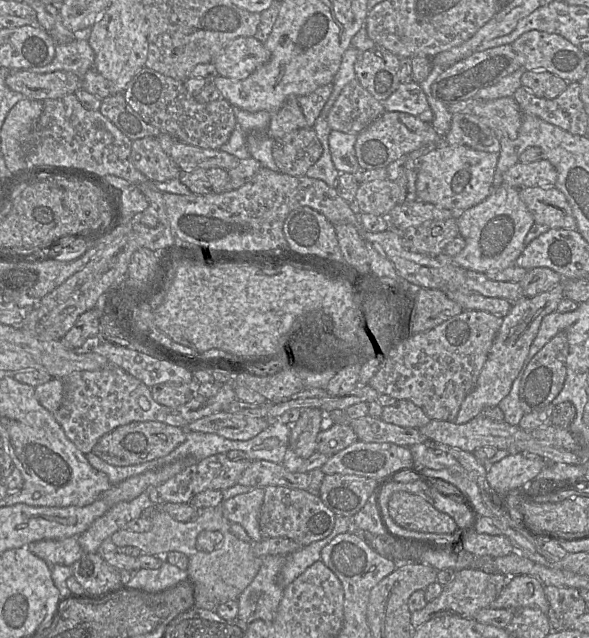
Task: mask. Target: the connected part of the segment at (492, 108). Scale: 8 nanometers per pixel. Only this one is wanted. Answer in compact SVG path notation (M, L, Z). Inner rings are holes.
M513 96L501 97L491 101L471 98L447 106L455 113L472 113L483 119L501 137L516 139L522 124L523 113Z

